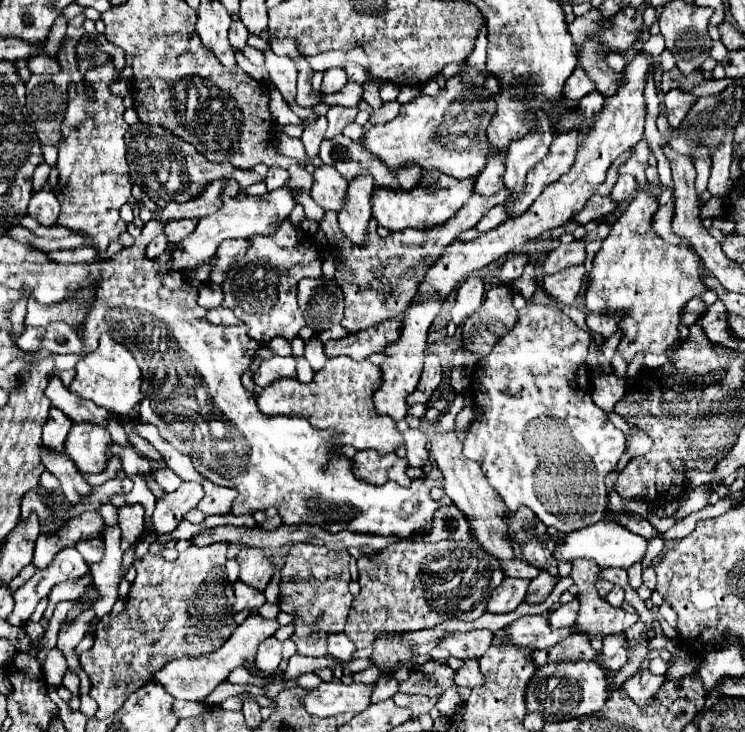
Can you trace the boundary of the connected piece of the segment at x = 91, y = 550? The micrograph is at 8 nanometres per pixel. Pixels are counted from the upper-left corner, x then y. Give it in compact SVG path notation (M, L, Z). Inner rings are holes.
M92 540L80 541L75 547L82 554L85 561L98 563L103 558L103 556L100 556L100 541L93 542L93 545Z

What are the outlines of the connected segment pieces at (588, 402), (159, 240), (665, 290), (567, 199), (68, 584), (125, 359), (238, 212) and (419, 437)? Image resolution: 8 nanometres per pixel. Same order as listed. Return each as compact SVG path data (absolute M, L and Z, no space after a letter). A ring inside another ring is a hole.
M528 302L528 306L518 312L514 328L494 344L486 358L478 362L472 378L476 416L466 432L464 456L482 464L484 476L510 512L528 506L546 526L554 526L564 534L578 530L574 526L590 526L604 516L604 476L618 464L626 450L624 434L592 400L590 372L586 368L590 346L590 332L576 326L576 322L564 312Z
M160 234L160 236L156 236L150 244L146 246L146 256L151 260L155 260L166 248L168 248L168 238L166 238L166 234Z
M638 190L632 198L632 202L626 206L626 210L620 214L620 218L612 224L608 238L602 242L600 252L594 258L594 268L588 274L588 288L586 288L586 308L592 312L602 312L604 308L610 308L610 312L616 312L620 308L626 308L628 314L620 322L620 330L624 332L620 342L620 352L626 362L632 362L634 354L638 350L668 350L674 340L680 336L680 314L682 308L692 300L706 292L706 286L700 278L700 258L694 250L682 244L668 244L664 242L652 228L652 218L658 210L658 196L650 190Z
M636 54L634 60L630 60L630 64L624 68L626 82L622 84L618 94L606 98L604 108L594 116L594 124L592 124L588 136L584 138L584 144L578 148L572 168L564 176L560 176L558 182L546 186L544 192L526 210L526 214L506 220L504 224L496 226L494 230L480 234L472 242L456 240L454 244L450 244L444 250L444 256L426 272L426 276L418 288L414 304L406 310L400 340L386 350L388 360L380 366L384 382L378 388L378 392L374 394L374 406L376 406L378 414L386 414L386 416L394 418L396 422L400 422L406 416L406 412L408 412L406 396L416 390L416 384L422 374L422 362L426 356L424 354L426 334L428 334L432 320L440 312L446 296L460 282L464 282L470 274L482 270L484 266L488 266L490 262L494 262L498 258L510 254L516 246L538 238L546 230L554 230L554 228L568 224L584 208L584 204L594 196L596 188L606 180L606 172L612 166L612 162L620 154L624 154L624 150L630 150L644 136L644 118L646 118L644 84L646 84L648 66L650 66L650 58L644 54Z
M84 574L80 580L66 580L66 582L60 582L58 586L54 586L54 590L50 592L50 606L46 608L46 618L52 616L54 612L54 606L60 602L60 600L76 600L76 598L82 598L84 592L94 584L92 580L92 574Z
M102 334L100 346L86 354L76 364L76 376L70 384L70 390L80 394L82 398L94 400L96 406L106 406L106 410L114 410L122 416L128 416L136 404L144 398L142 394L142 372L138 368L138 362L134 360L134 354L118 340L110 338L110 334Z
M282 186L278 190L266 192L264 196L248 196L244 192L238 192L238 196L224 196L222 208L218 208L214 214L200 218L196 230L190 234L190 238L178 242L182 252L172 252L172 268L174 270L192 270L200 262L210 262L212 256L216 254L218 246L224 240L230 238L254 238L254 236L270 236L276 234L280 222L288 220L294 206L296 206L296 194L300 190L290 190L288 186Z
M406 430L404 434L404 446L406 446L406 458L410 462L410 466L424 466L430 452L428 452L428 440L420 430Z

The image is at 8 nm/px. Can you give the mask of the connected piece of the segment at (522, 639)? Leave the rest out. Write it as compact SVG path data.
M522 616L510 626L506 626L504 630L496 632L494 644L502 644L504 638L508 636L514 644L522 644L522 646L528 644L536 650L544 650L544 648L554 646L562 638L568 638L574 632L578 632L576 624L564 630L554 630L544 616Z

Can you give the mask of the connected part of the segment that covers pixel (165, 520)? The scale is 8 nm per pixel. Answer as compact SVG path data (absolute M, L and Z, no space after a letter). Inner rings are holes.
M182 482L182 486L176 492L166 494L156 502L152 516L154 530L158 534L174 532L184 514L196 508L202 498L204 498L204 488L200 482Z

